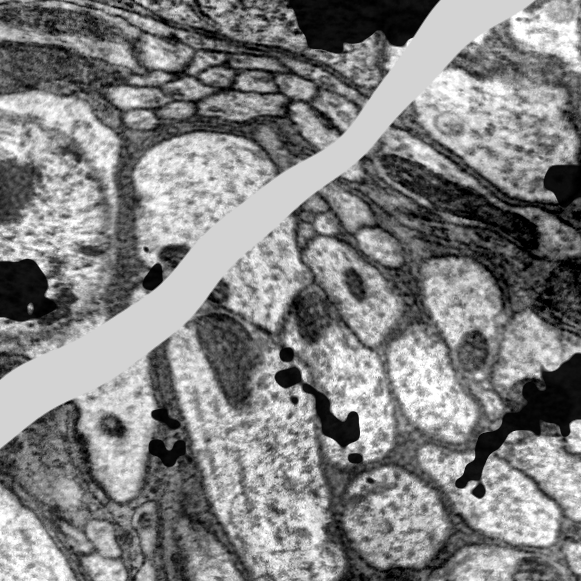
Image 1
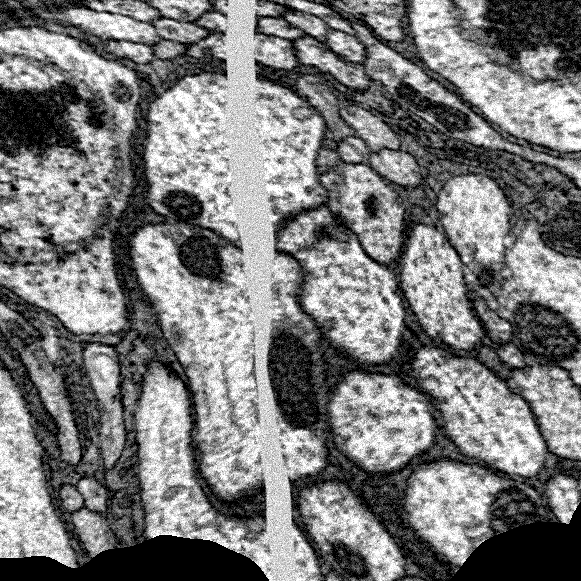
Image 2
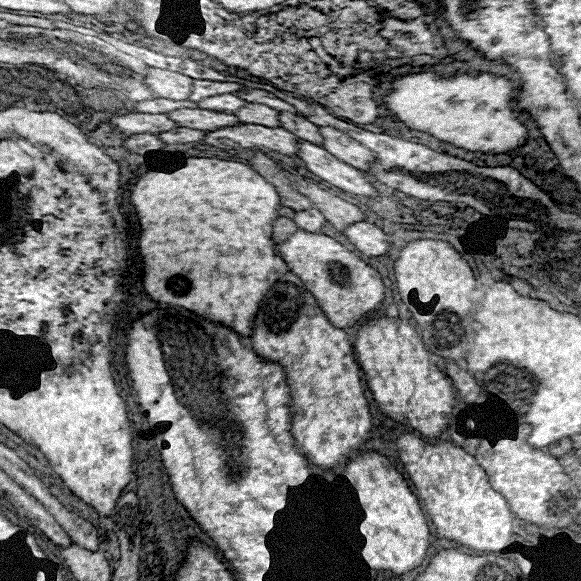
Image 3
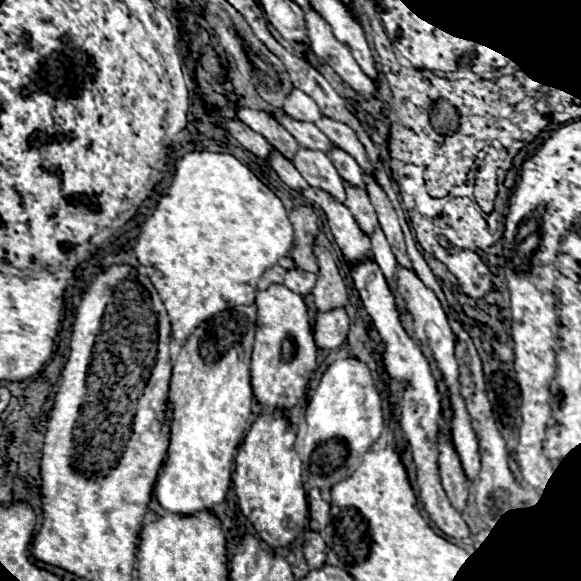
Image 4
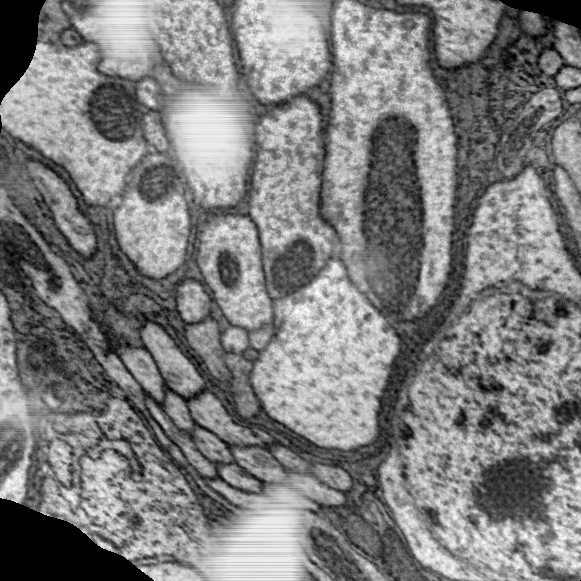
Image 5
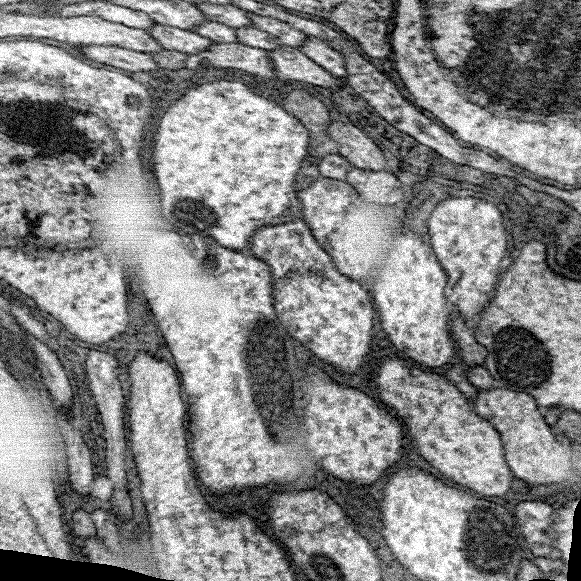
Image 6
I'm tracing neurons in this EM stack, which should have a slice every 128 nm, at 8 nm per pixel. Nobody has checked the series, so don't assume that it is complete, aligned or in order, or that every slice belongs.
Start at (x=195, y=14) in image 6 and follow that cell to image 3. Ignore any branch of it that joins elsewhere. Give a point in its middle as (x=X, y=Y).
(x=202, y=88)

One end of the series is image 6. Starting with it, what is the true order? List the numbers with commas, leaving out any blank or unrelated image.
6, 2, 1, 3, 5, 4

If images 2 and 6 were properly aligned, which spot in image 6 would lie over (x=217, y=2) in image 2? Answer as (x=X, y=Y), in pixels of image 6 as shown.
(x=233, y=20)

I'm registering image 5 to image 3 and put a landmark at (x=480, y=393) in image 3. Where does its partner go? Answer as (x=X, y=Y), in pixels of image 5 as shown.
(x=139, y=121)

